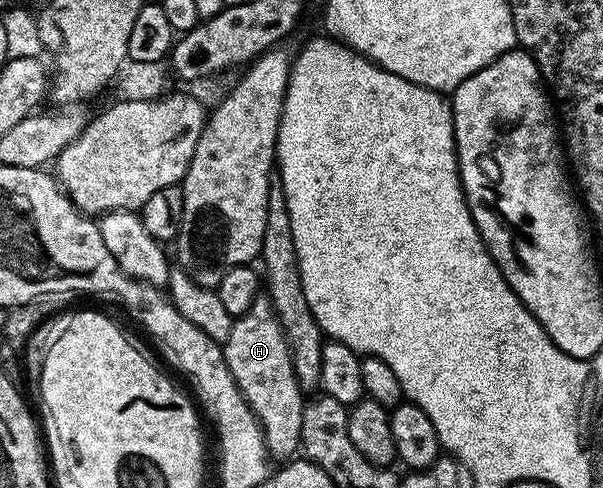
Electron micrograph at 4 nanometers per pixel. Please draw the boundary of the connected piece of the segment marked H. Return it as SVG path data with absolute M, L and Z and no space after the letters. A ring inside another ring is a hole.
M263 296L256 298L254 304L235 319L229 336L221 345L225 364L229 364L229 372L237 388L242 392L249 409L254 412L259 427L263 429L268 455L275 460L290 459L294 455L291 453L298 451L301 446L305 394L291 363L283 325L270 301Z

